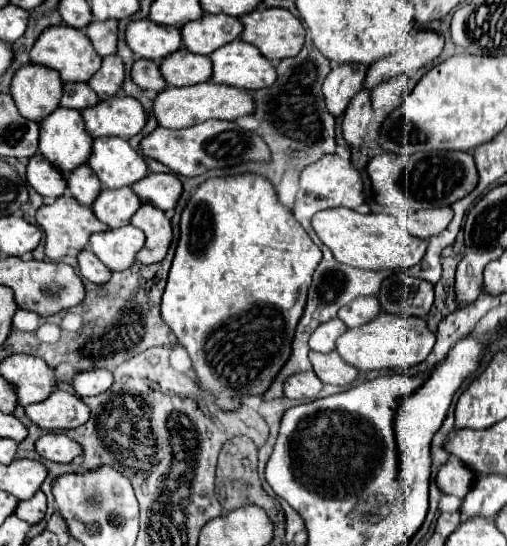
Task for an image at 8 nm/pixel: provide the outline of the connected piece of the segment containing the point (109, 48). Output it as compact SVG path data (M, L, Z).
M92 21L86 27L86 35L90 37L96 53L100 57L116 55L116 43L118 43L118 21Z

